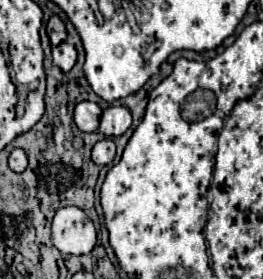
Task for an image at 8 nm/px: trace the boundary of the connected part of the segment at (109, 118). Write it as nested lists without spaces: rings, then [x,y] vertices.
[[[108,106],[100,116],[100,132],[104,136],[122,136],[132,126],[132,114],[126,106]]]

